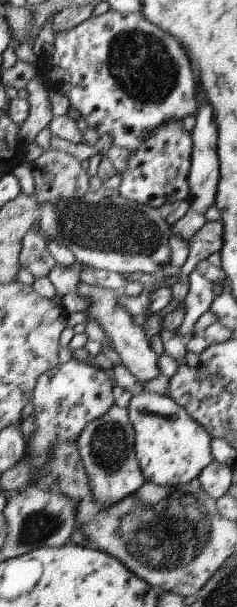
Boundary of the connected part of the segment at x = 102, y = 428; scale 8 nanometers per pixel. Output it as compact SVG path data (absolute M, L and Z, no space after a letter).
M116 404L110 405L104 415L86 423L75 440L92 499L104 507L116 501L125 502L145 482L135 458L133 441L134 432L128 421L127 408Z

